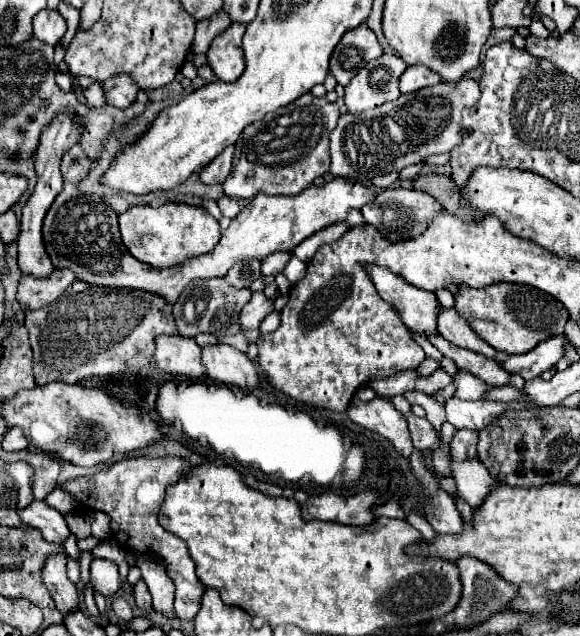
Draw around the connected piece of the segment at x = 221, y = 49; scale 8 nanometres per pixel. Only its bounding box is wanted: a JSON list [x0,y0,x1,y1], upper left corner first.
[207,24,245,82]

